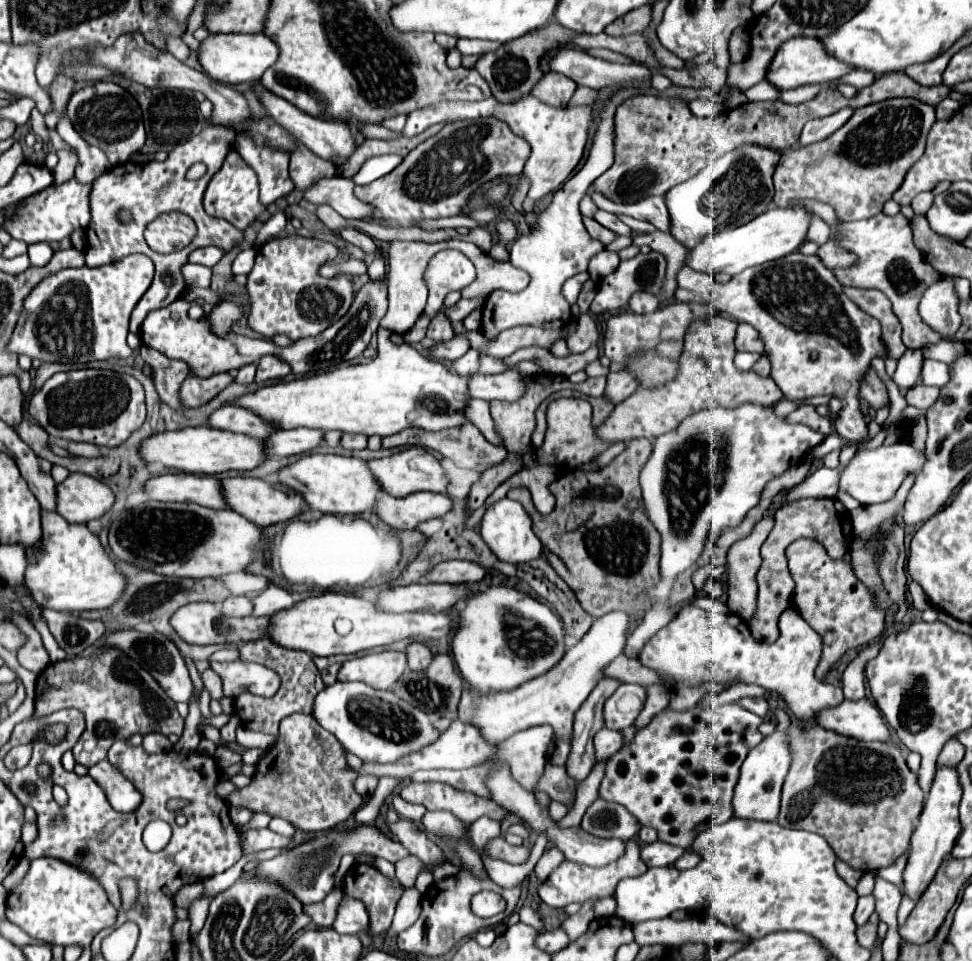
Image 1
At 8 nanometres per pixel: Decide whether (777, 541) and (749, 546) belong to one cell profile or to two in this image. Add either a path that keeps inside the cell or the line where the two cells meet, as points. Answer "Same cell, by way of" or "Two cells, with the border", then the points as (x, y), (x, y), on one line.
Two cells, with the border (747, 622), (750, 622), (757, 609), (756, 575), (761, 565), (762, 545), (768, 538), (770, 531), (774, 528), (774, 511)

